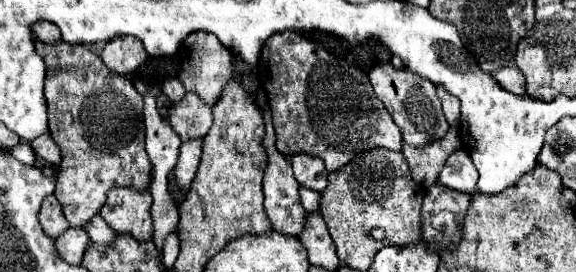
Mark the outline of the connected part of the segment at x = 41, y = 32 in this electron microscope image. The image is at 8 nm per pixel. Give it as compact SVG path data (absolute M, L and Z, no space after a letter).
M36 22L32 24L32 36L40 42L46 42L46 44L54 44L54 42L60 42L60 30L52 24L52 22Z

